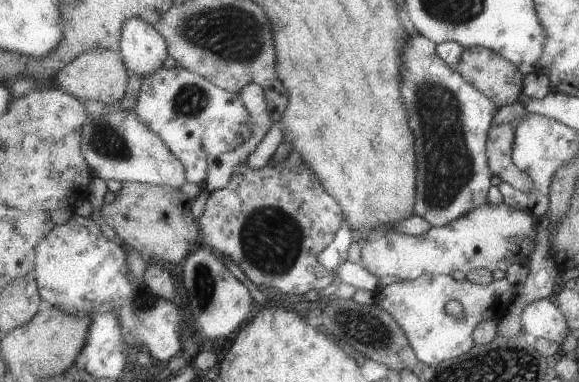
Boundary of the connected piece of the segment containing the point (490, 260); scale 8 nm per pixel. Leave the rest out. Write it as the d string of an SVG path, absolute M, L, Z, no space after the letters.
M505 202L498 205L489 203L485 206L480 206L480 209L474 210L450 225L433 227L423 236L388 233L380 239L370 239L363 246L360 264L378 279L394 276L402 281L417 280L425 273L452 275L453 272L467 273L480 268L491 272L500 270L506 274L508 268L514 264L522 263L523 265L529 265L531 262L531 254L537 245L537 224L536 218L522 210L515 210L507 206Z

